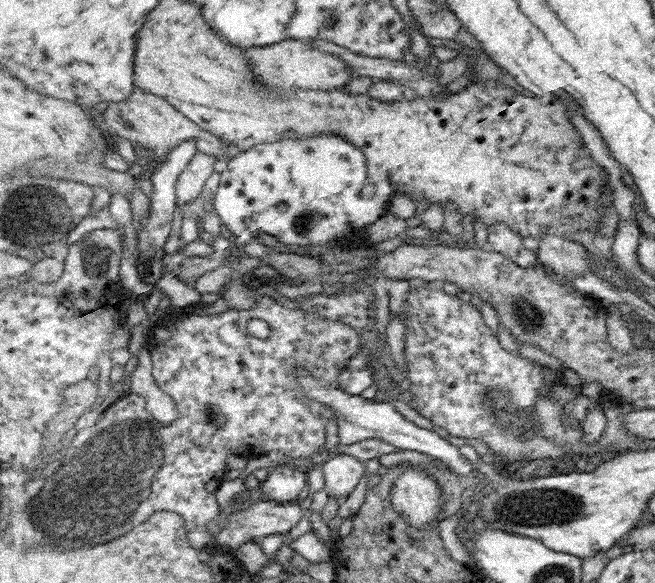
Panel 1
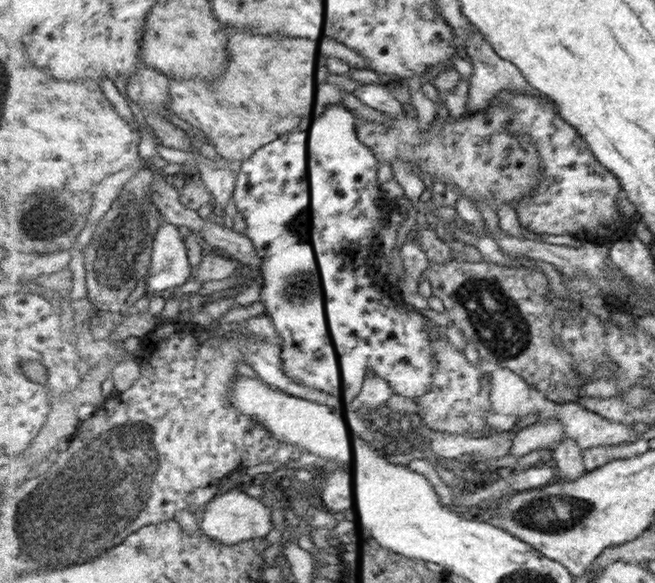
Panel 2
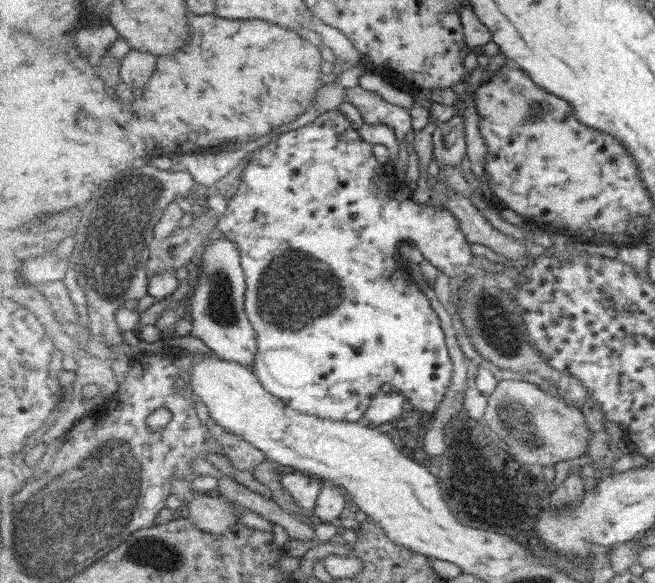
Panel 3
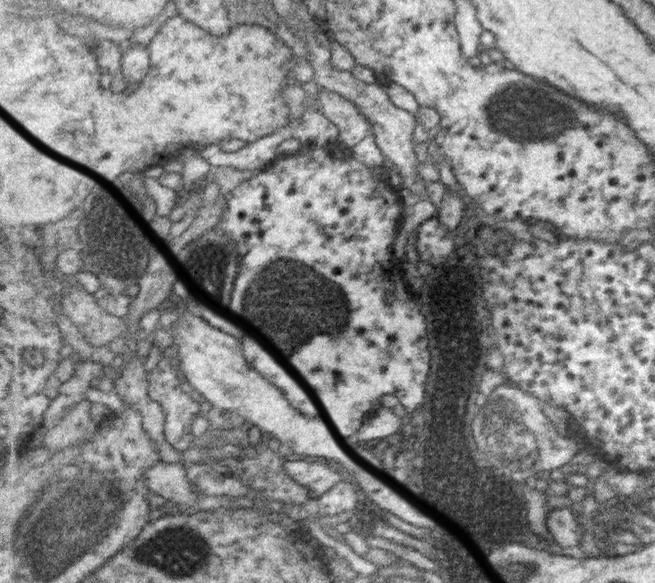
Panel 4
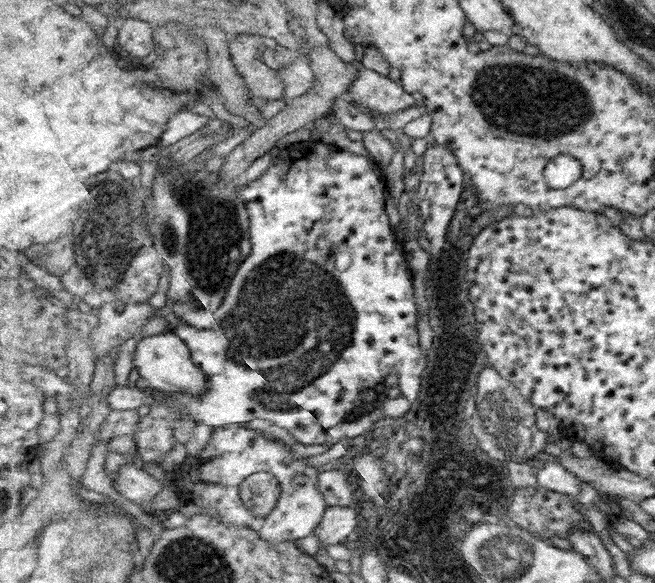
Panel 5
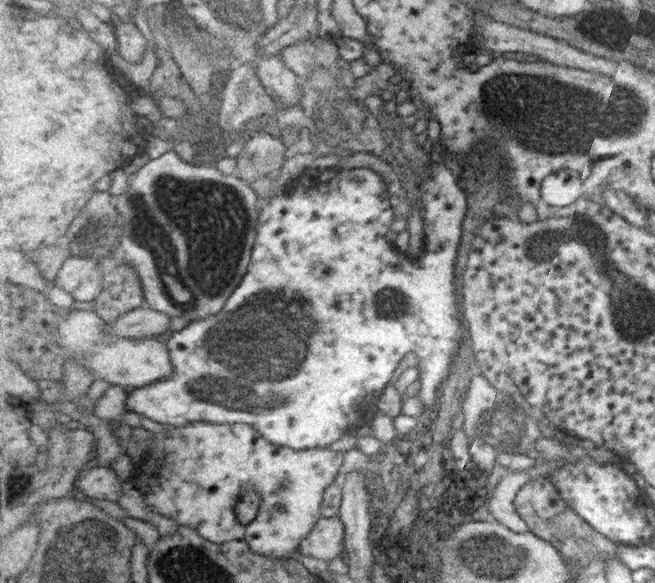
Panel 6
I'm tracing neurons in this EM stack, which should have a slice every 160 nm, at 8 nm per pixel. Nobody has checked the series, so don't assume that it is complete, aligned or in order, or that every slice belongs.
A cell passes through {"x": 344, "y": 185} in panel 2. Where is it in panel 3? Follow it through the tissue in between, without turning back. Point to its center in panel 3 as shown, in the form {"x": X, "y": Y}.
{"x": 319, "y": 236}

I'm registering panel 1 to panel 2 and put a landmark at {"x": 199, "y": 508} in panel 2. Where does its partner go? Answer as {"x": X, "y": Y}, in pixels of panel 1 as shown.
{"x": 203, "y": 503}

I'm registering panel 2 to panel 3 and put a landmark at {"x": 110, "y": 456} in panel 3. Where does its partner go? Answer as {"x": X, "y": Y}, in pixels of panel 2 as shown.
{"x": 116, "y": 456}

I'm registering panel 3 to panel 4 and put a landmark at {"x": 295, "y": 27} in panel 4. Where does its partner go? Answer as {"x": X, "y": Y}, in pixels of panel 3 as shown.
{"x": 301, "y": 21}

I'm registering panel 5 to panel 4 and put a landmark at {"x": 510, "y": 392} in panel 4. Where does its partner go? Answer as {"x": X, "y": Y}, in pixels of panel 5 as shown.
{"x": 510, "y": 380}

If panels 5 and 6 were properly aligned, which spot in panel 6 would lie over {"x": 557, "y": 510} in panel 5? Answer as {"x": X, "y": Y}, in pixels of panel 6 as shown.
{"x": 567, "y": 507}

